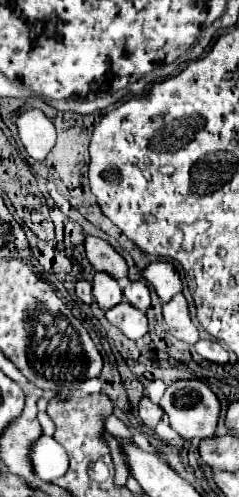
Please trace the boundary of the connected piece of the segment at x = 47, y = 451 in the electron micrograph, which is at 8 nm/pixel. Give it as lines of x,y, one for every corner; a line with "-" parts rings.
43,435
31,449
31,463
35,473
45,479
59,479
67,473
69,459
63,447
51,436

